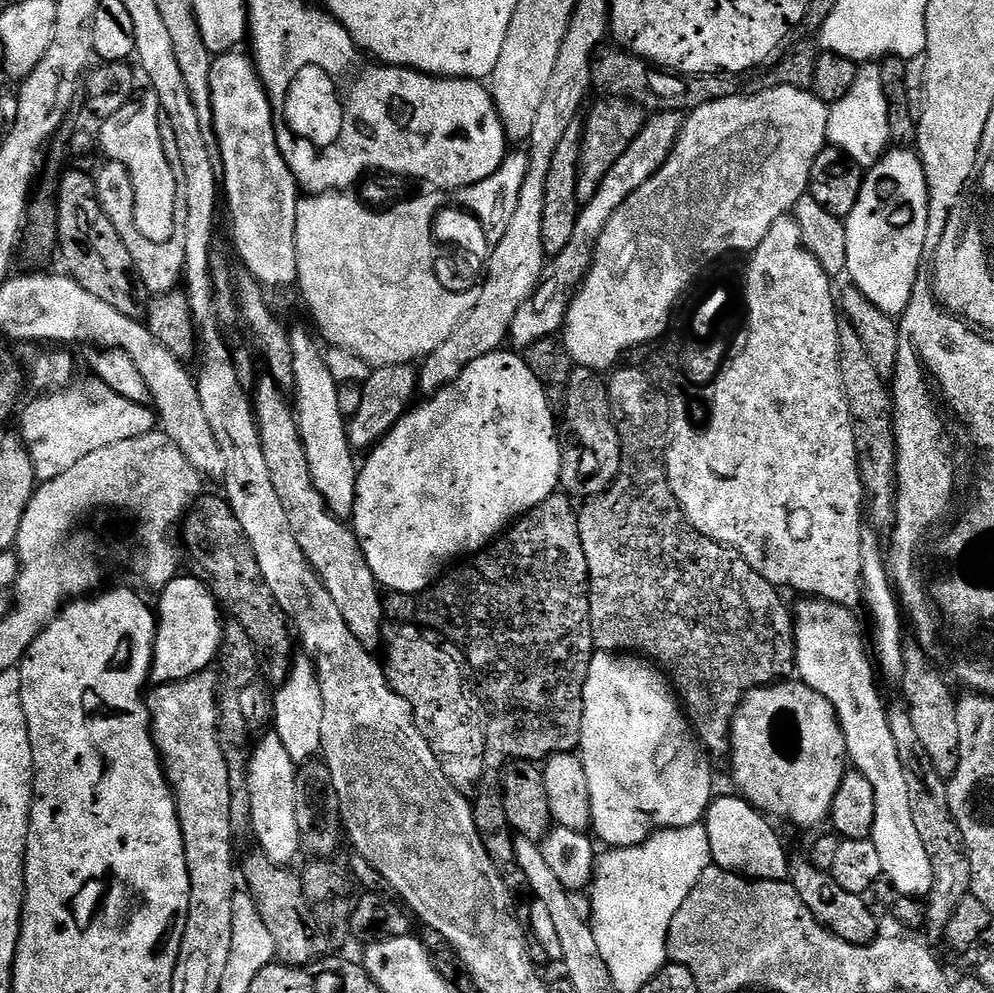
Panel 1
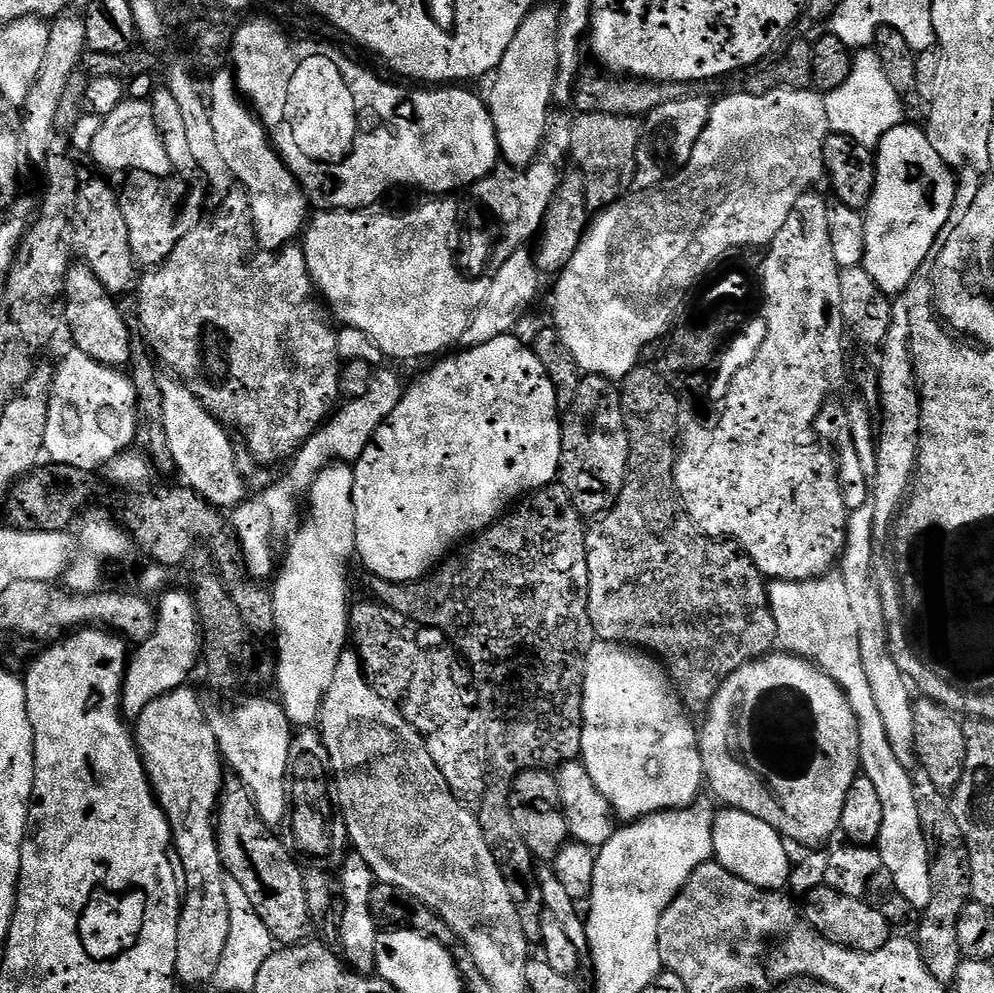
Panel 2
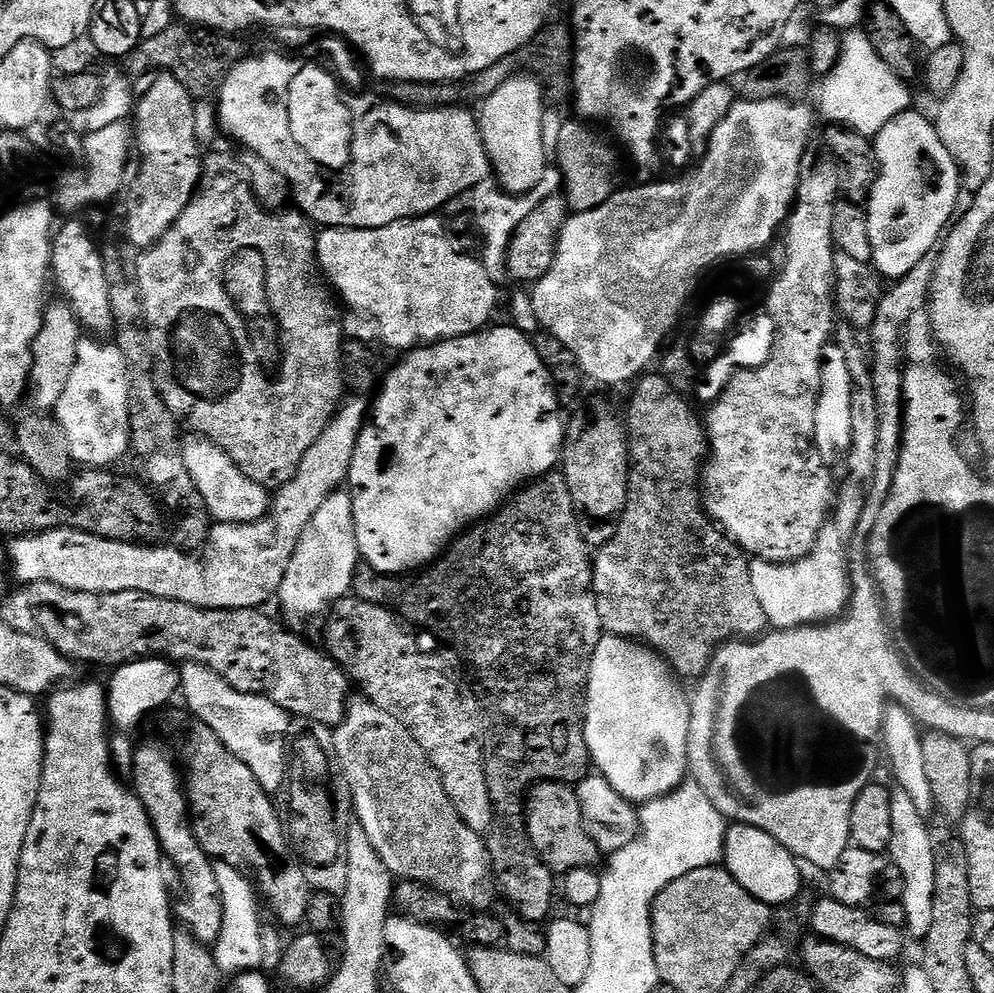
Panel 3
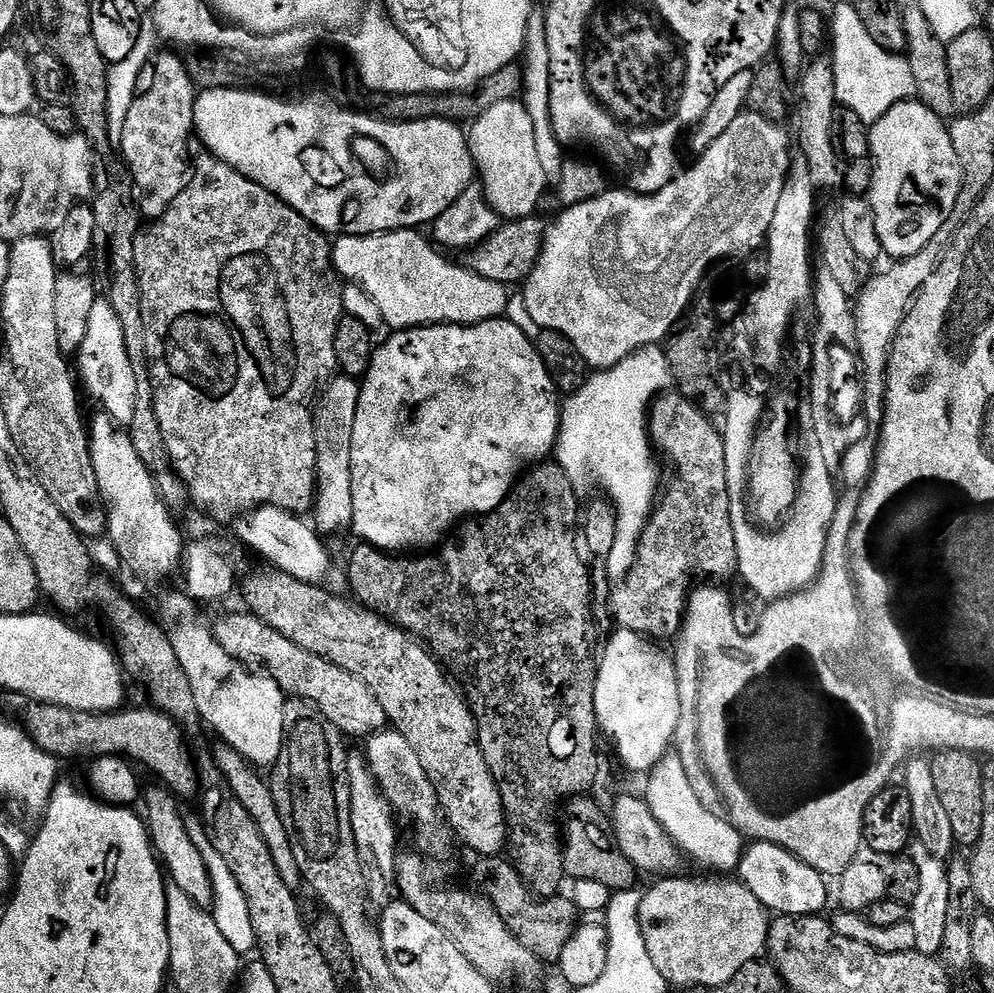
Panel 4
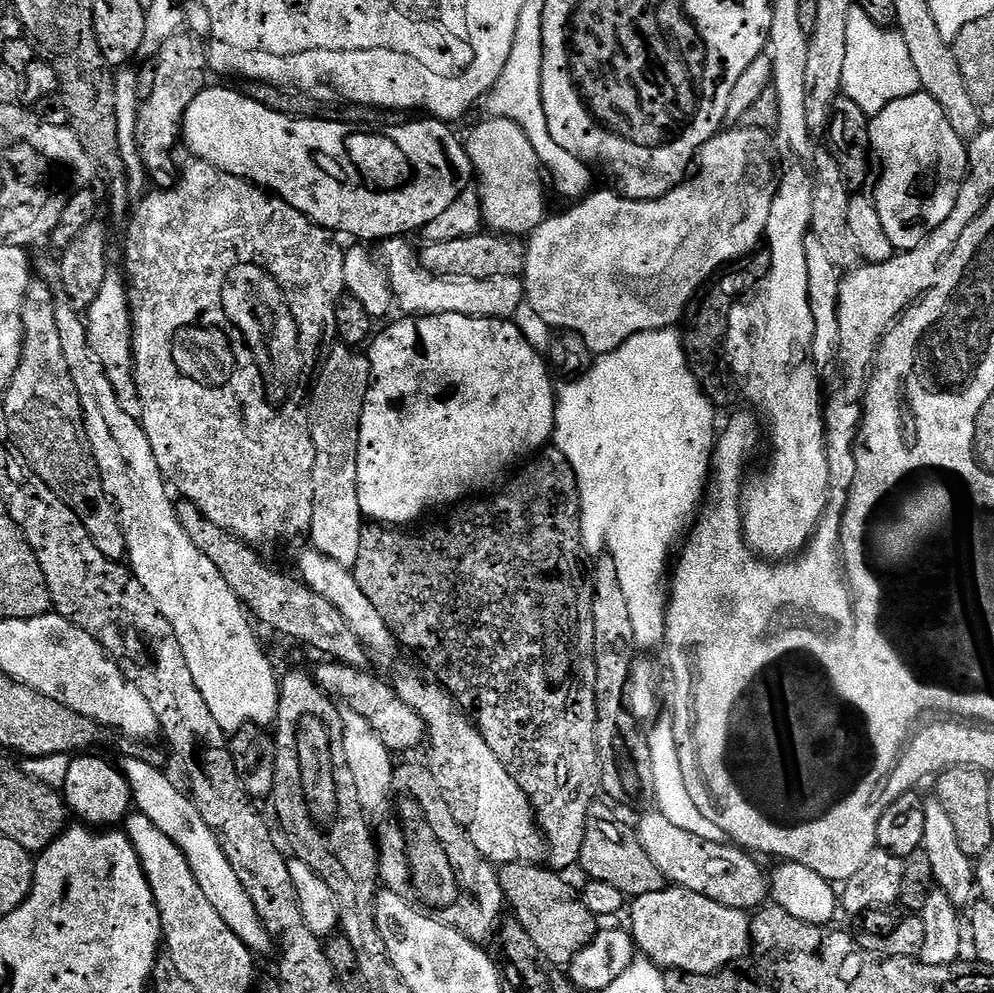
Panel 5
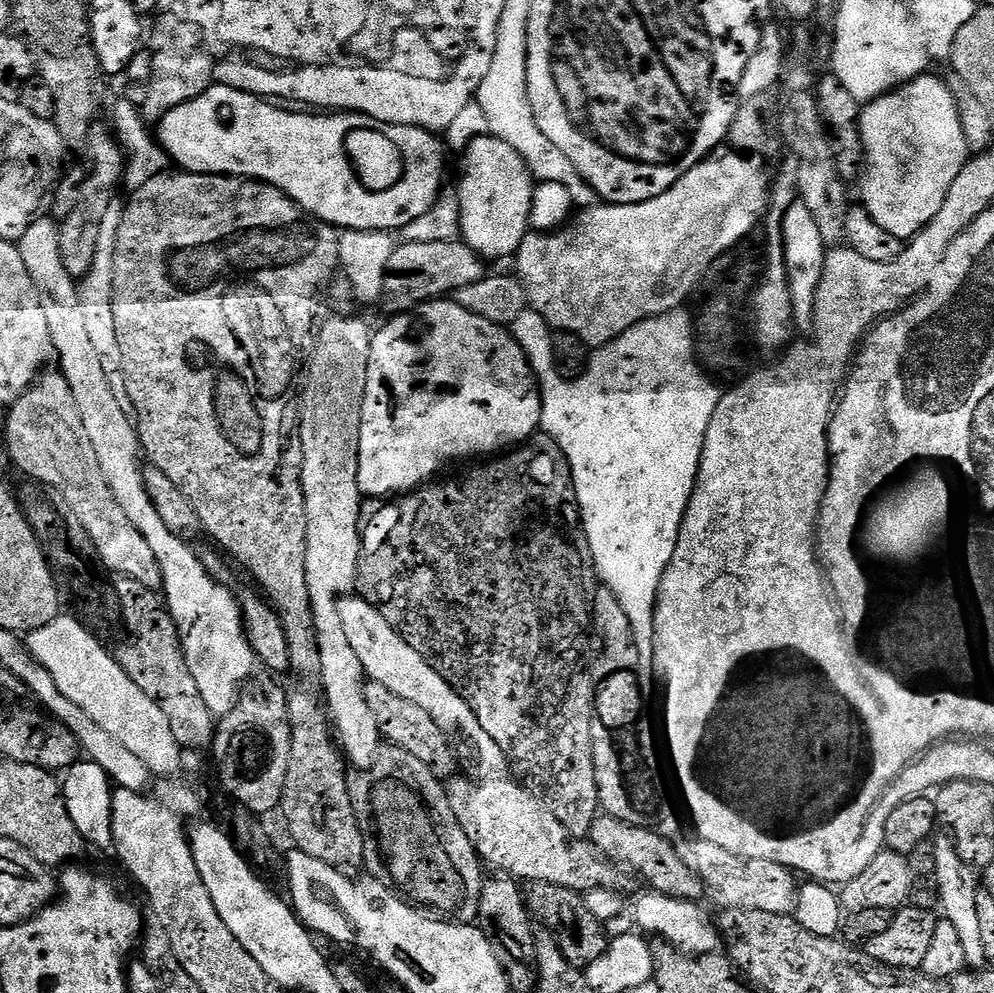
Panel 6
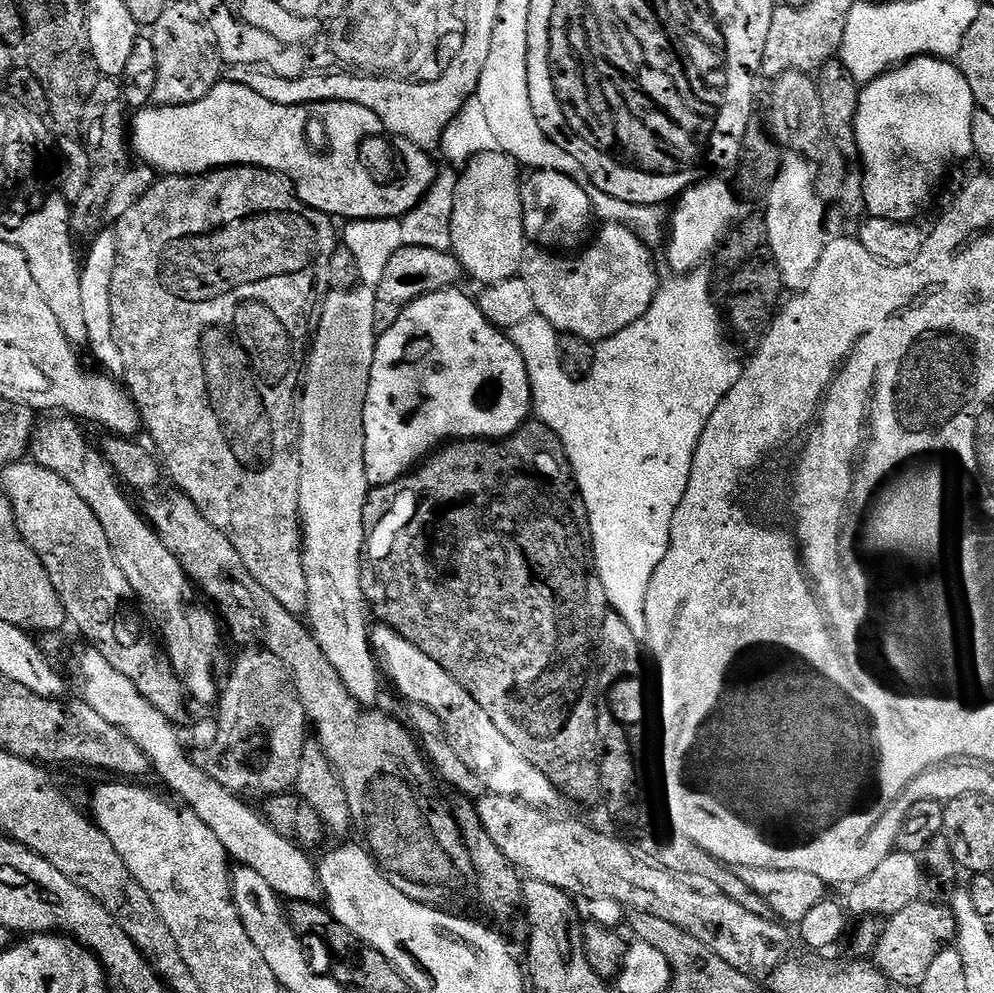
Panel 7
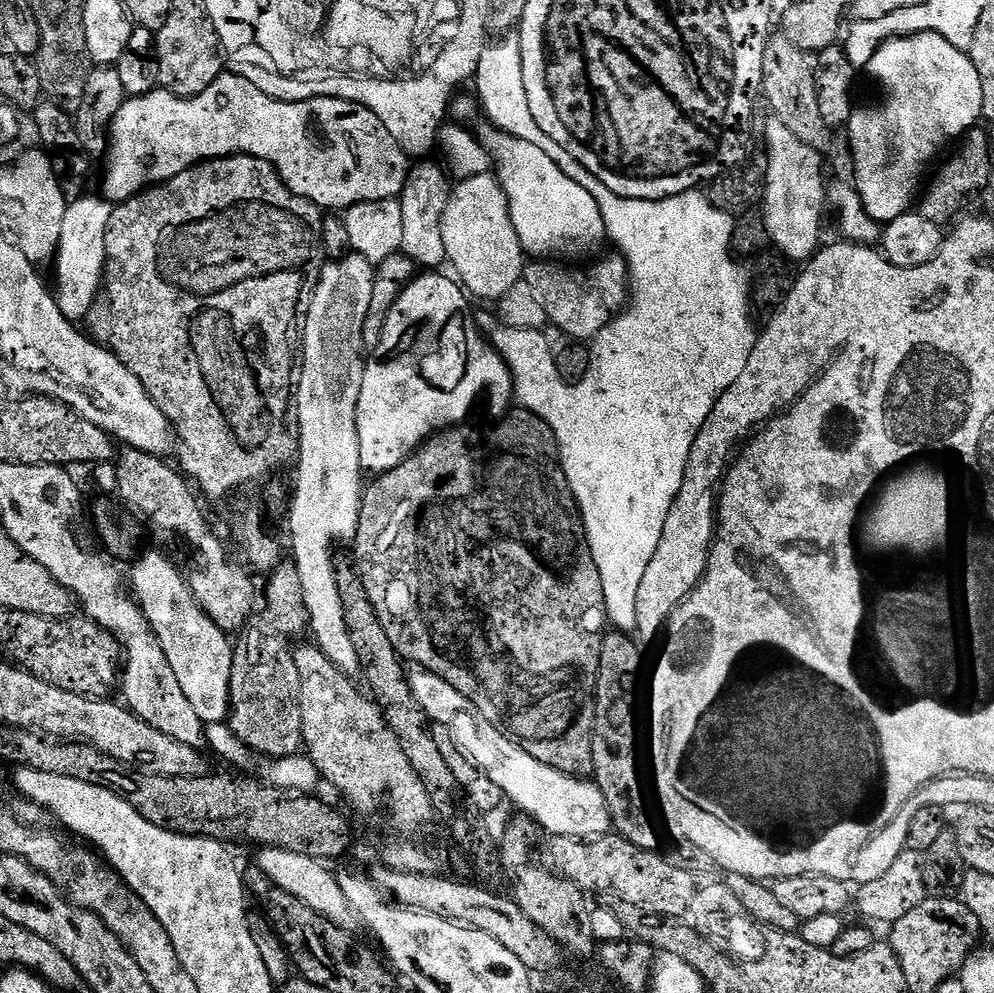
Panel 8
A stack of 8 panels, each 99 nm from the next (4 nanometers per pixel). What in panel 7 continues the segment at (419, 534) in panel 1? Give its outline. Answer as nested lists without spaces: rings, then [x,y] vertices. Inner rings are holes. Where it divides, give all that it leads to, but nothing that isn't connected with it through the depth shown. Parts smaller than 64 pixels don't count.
[[[459,287],[443,288],[440,292],[426,294],[414,302],[410,302],[410,306],[406,306],[406,310],[402,310],[398,322],[394,322],[394,326],[390,326],[390,330],[379,333],[376,342],[376,353],[374,354],[374,366],[370,374],[370,390],[366,394],[366,410],[364,411],[366,478],[369,485],[392,484],[396,479],[399,481],[405,474],[411,473],[433,449],[443,445],[445,442],[475,440],[477,438],[502,440],[505,436],[513,436],[522,425],[528,423],[533,415],[534,405],[532,403],[532,387],[528,377],[529,373],[526,370],[526,362],[522,358],[518,346],[514,346],[511,335],[505,334],[499,328],[495,328],[485,318],[479,303],[473,297],[471,300],[466,293],[460,291]]]

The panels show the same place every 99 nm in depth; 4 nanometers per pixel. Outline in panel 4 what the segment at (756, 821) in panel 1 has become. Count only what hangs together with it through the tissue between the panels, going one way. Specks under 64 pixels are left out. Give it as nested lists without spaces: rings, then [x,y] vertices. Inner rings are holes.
[[[769,841],[752,842],[745,847],[738,869],[738,879],[772,914],[814,916],[823,913],[823,908],[828,904],[825,877],[782,846],[771,844]]]

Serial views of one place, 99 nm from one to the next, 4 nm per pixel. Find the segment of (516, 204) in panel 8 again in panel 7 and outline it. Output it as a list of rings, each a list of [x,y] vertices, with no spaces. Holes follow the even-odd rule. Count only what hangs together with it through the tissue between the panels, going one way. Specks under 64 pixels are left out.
[[[536,170],[529,176],[532,177],[529,180],[527,177],[522,184],[525,237],[539,247],[549,250],[579,249],[585,243],[584,235],[587,234],[588,227],[594,223],[591,200],[585,188],[572,181],[566,174],[558,172]]]

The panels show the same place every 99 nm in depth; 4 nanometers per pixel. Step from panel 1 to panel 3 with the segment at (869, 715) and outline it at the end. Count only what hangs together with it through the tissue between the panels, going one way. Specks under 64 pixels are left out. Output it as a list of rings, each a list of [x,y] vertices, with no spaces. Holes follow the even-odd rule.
[[[834,522],[824,525],[812,553],[793,564],[753,559],[751,565],[758,602],[762,602],[762,610],[773,629],[823,625],[843,617],[849,605],[849,545],[844,531]],[[902,791],[892,792],[892,809],[894,810],[894,834],[890,849],[891,863],[902,870],[902,878],[906,878],[903,906],[906,910],[907,931],[913,932],[917,938],[930,934],[930,926],[934,923],[934,850],[932,849],[932,833],[929,821],[918,814],[914,801]]]

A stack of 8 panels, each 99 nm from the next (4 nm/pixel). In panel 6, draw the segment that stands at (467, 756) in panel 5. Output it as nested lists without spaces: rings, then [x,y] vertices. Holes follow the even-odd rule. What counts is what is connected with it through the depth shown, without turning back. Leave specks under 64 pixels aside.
[[[460,774],[446,784],[454,818],[466,830],[466,838],[470,838],[481,861],[489,860],[496,867],[493,869],[520,882],[557,884],[581,894],[595,888],[624,890],[629,873],[619,863],[597,852],[591,839],[569,836],[535,791],[527,792],[512,780],[500,779],[504,778],[484,778],[481,784],[468,784]]]

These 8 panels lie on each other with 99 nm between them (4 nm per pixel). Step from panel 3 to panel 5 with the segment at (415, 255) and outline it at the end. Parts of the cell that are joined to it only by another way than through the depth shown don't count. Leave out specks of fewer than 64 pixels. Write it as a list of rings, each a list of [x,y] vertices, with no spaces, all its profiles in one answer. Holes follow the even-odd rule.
[[[404,238],[385,240],[379,245],[379,259],[388,274],[394,304],[409,317],[437,316],[438,314],[466,314],[491,320],[507,320],[515,317],[525,303],[524,281],[520,276],[495,276],[489,280],[462,278],[461,276],[434,276],[425,272],[414,259],[414,248]]]

